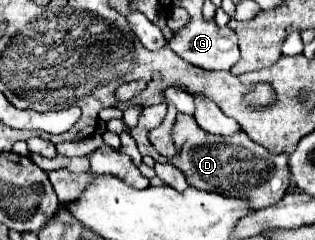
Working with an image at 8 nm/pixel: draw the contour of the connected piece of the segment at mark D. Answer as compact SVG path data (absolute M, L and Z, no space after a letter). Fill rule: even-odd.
M178 114L174 128L172 128L172 140L176 144L176 156L168 158L164 162L176 166L190 186L218 192L218 194L236 194L250 200L250 206L256 210L274 206L288 188L290 182L290 168L288 168L288 156L286 154L270 154L264 146L252 142L244 132L232 134L232 136L214 136L204 132L194 116Z

